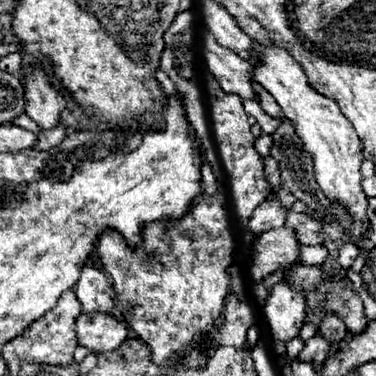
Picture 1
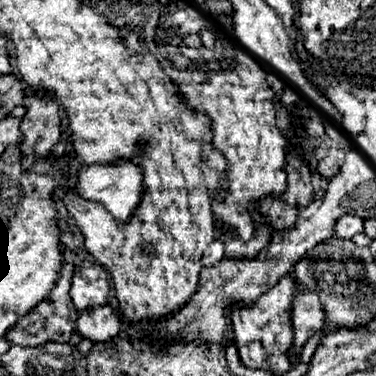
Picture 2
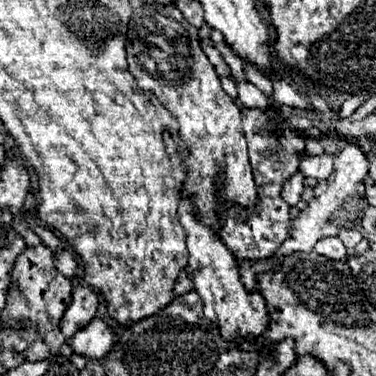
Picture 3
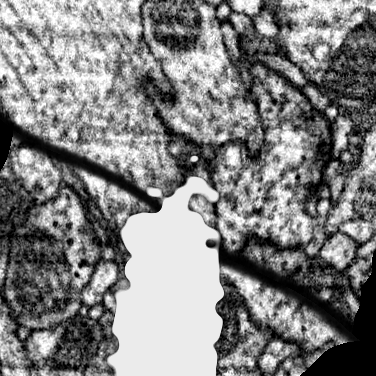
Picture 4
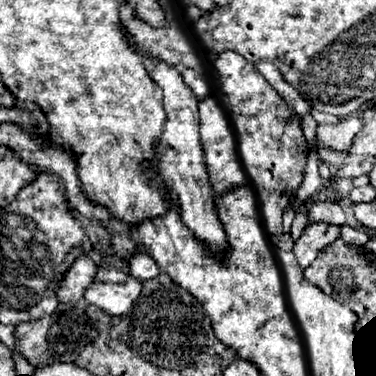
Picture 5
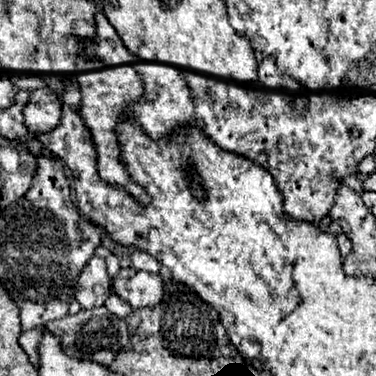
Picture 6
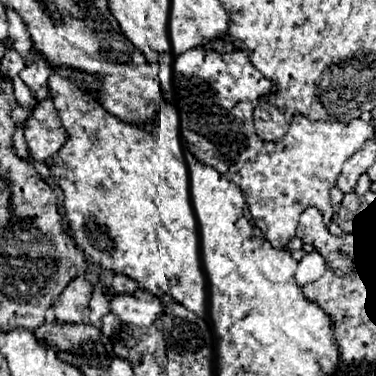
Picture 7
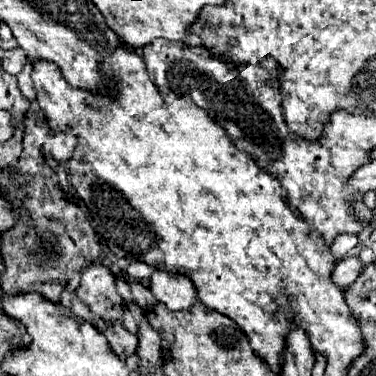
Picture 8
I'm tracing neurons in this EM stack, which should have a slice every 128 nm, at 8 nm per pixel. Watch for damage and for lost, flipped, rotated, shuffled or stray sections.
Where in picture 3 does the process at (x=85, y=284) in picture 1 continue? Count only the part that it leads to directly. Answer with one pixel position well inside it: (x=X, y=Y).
(x=84, y=308)

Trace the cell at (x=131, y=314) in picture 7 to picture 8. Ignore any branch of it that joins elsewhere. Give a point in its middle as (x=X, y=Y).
(x=174, y=290)

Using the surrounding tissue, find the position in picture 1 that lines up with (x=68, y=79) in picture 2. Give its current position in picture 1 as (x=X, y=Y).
(x=75, y=84)

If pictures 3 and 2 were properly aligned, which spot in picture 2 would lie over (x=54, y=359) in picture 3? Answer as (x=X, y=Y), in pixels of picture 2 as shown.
(x=68, y=332)

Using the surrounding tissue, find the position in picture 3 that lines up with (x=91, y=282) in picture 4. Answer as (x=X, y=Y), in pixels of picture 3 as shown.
(x=73, y=313)

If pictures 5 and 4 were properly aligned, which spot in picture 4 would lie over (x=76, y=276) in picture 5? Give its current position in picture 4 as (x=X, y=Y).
(x=98, y=277)

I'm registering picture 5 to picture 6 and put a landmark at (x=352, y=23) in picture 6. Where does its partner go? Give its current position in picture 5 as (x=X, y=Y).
(x=328, y=15)

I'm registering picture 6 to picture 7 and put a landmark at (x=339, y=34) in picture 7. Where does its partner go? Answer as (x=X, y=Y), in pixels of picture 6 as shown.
(x=364, y=36)

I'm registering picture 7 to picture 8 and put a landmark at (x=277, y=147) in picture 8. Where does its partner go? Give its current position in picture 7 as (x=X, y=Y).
(x=239, y=155)

